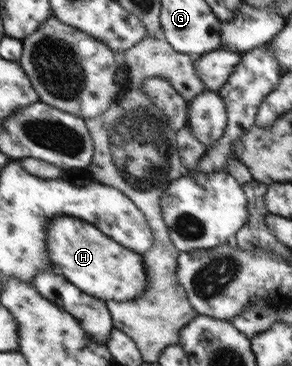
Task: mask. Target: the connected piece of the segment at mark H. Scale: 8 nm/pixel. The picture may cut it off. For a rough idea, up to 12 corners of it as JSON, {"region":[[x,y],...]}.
{"region":[[54,216],[53,266],[101,300],[140,298],[143,254],[99,227]]}

